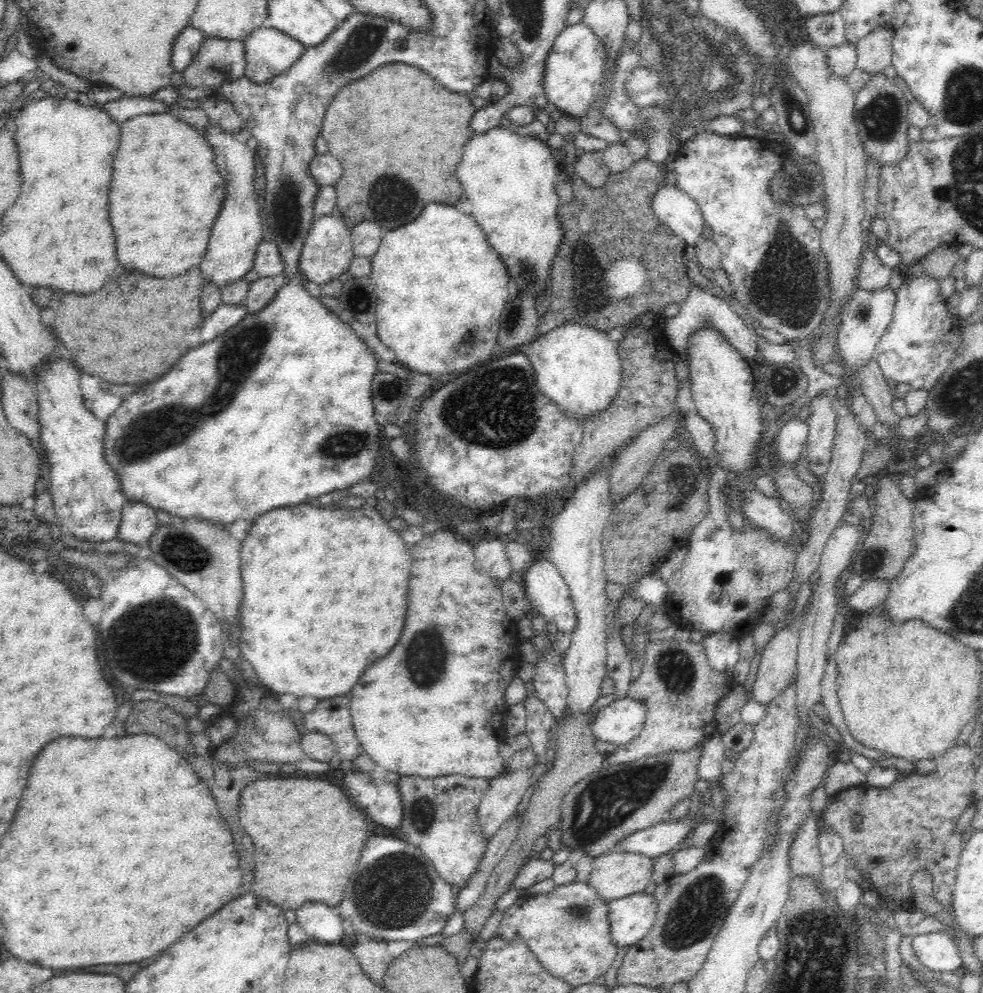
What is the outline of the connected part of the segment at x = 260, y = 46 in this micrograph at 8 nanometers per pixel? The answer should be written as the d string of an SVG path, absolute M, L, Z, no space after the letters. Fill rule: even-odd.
M257 28L253 30L243 40L244 52L246 57L246 66L244 70L244 77L256 84L264 84L268 80L272 80L276 76L283 74L289 70L304 52L304 45L291 36L281 33L275 28Z

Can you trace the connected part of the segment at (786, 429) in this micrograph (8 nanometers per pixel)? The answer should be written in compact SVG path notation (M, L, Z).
M792 416L786 425L777 434L777 443L774 443L774 452L787 465L793 466L804 454L808 442L808 422L800 416Z

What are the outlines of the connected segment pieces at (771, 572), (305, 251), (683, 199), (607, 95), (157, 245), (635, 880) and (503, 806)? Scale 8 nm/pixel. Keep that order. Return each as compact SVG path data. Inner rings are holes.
M714 480L710 486L712 488L710 488L709 510L686 542L688 552L684 565L680 567L680 570L676 570L676 574L666 582L670 589L669 598L665 603L666 610L670 610L668 616L673 623L706 633L727 632L735 640L739 640L760 624L763 610L768 604L768 597L785 589L791 581L798 548L793 547L791 543L773 538L770 532L755 525L751 529L745 529L744 526L742 533L733 531L727 520L724 500L720 500L722 489L716 488L720 486L720 482L716 484ZM758 569L763 575L759 581L756 581L754 573Z
M334 213L325 214L315 217L313 220L300 254L299 268L301 274L306 276L307 279L322 286L324 283L330 282L332 278L338 278L344 271L349 270L354 255L351 232L344 221Z
M676 185L660 186L656 194L652 198L652 210L656 214L659 221L664 224L676 237L683 239L684 245L696 247L704 230L704 215L700 212L700 205L682 192Z
M579 22L567 25L556 35L552 49L544 61L544 76L542 87L547 102L554 104L563 114L584 118L596 104L601 106L601 115L604 120L613 124L619 131L631 132L636 129L640 120L641 108L632 101L626 86L634 75L634 70L640 67L640 49L637 43L630 43L624 37L623 43L617 52L616 68L612 69L612 76L607 78L606 62L608 51L596 33L586 24Z
M166 112L138 115L120 124L120 144L112 162L112 182L108 192L108 210L116 236L118 262L124 268L158 278L182 274L186 268L190 270L202 260L180 260L180 242L186 240L192 244L196 254L206 252L210 226L221 209L225 193L225 184L215 167L212 147L208 146L201 131Z
M615 850L591 859L589 886L608 903L644 891L652 882L654 857Z
M530 771L508 772L491 780L479 807L480 832L487 842L513 818L517 806L531 787Z

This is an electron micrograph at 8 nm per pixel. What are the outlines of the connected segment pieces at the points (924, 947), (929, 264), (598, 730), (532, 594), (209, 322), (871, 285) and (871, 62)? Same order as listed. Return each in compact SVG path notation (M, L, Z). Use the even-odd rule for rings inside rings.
M941 930L914 934L911 946L918 962L928 970L954 972L962 966L956 943Z
M938 246L923 259L909 265L900 265L899 271L904 280L918 279L926 275L936 281L944 281L951 276L951 271L959 260L956 251L954 246Z
M628 696L616 698L598 709L593 717L592 732L600 742L625 746L640 734L645 720L645 707L640 701L632 700Z
M546 558L534 562L525 570L522 583L531 613L544 616L553 631L570 634L575 629L569 588L552 562Z
M222 301L212 314L208 314L200 326L202 340L212 340L233 328L249 312L243 304L226 304Z
M865 247L857 275L859 290L876 291L889 288L893 270L884 266L872 248Z
M880 25L855 42L857 68L870 74L880 74L886 66L890 66L893 34L890 26Z

